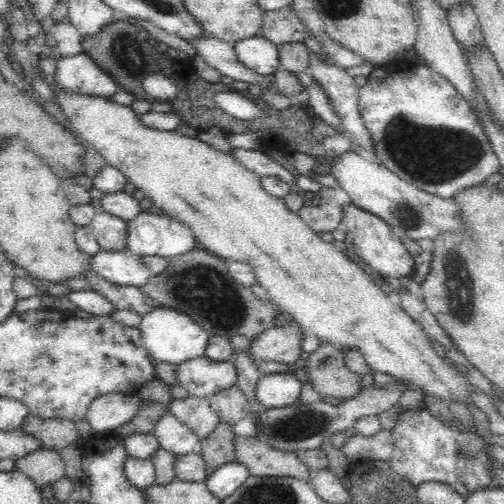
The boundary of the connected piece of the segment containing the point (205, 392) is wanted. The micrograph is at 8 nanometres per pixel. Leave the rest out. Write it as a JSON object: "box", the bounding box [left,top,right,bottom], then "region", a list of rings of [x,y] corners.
{"box":[176,356,236,397],"region":[[[206,356],[192,358],[176,364],[176,383],[184,387],[189,396],[205,397],[226,387],[236,386],[236,365],[228,361],[210,360]]]}

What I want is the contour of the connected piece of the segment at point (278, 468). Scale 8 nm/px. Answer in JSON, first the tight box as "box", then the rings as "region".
{"box":[235,436,310,481],"region":[[[235,436],[236,462],[244,464],[249,470],[251,476],[280,476],[294,477],[303,481],[308,480],[310,470],[306,464],[303,464],[296,452],[285,452],[284,450],[275,450],[259,440],[257,436]]]}

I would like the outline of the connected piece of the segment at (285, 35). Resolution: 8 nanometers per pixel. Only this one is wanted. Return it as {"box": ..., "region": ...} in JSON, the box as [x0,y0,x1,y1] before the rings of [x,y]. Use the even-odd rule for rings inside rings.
{"box":[260,7,311,45],"region":[[[288,7],[265,12],[260,36],[277,45],[311,38],[305,23]]]}

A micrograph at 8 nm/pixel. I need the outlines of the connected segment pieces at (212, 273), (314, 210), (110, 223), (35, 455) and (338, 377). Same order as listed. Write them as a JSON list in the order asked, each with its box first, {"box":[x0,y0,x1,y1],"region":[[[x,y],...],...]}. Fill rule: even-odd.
[{"box":[140,248,281,341],"region":[[[194,248],[178,255],[176,260],[168,264],[166,272],[160,276],[151,276],[140,289],[152,297],[158,306],[188,314],[210,336],[243,334],[252,341],[258,334],[274,327],[274,318],[281,312],[274,302],[258,299],[251,287],[237,283],[230,275],[225,259],[214,256],[213,252],[204,248]]]},{"box":[299,187,343,233],"region":[[[328,187],[328,194],[332,195],[332,202],[317,200],[313,206],[303,206],[299,210],[301,220],[316,233],[332,233],[343,226],[342,206],[343,197],[335,188]]]},{"box":[90,210,128,251],"region":[[[98,210],[90,226],[101,250],[120,251],[128,248],[127,221],[122,218]]]},{"box":[15,448,65,490],"region":[[[40,448],[15,462],[15,469],[26,474],[40,490],[65,477],[65,463],[56,451]]]},{"box":[304,341,361,400],"region":[[[326,341],[309,354],[304,366],[308,382],[323,399],[336,397],[343,400],[361,391],[360,375],[350,371],[344,358],[344,350]]]}]

